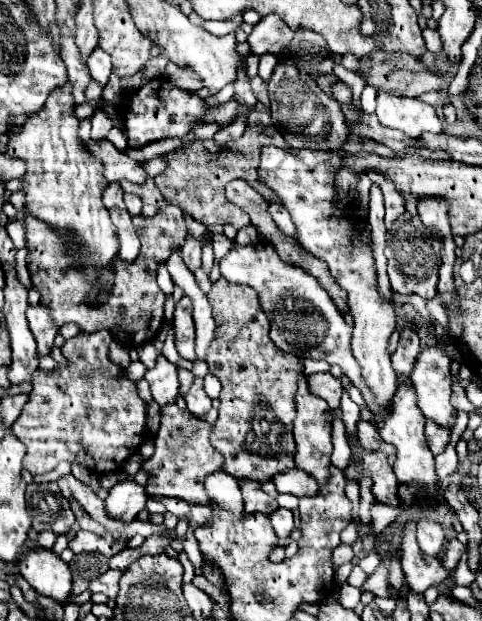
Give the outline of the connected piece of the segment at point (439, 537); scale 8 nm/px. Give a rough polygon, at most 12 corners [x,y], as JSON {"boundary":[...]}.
{"boundary":[[435,521],[417,523],[417,543],[425,555],[439,559],[445,533]]}

